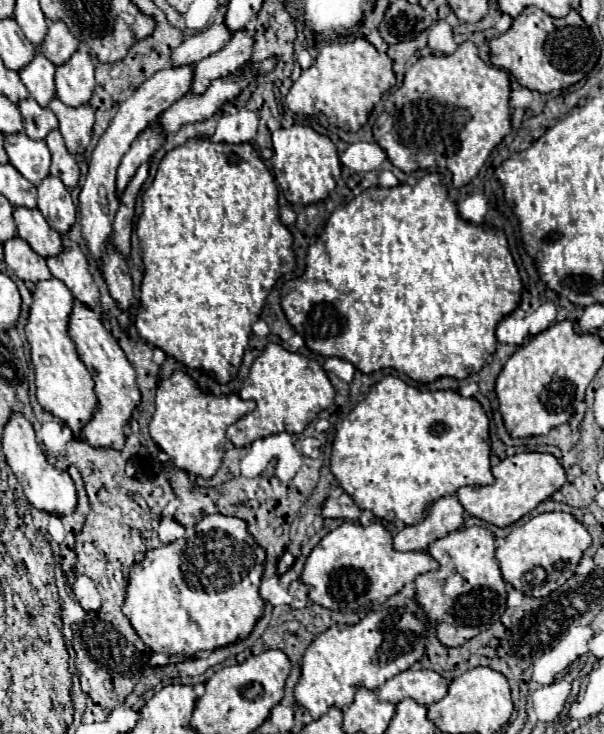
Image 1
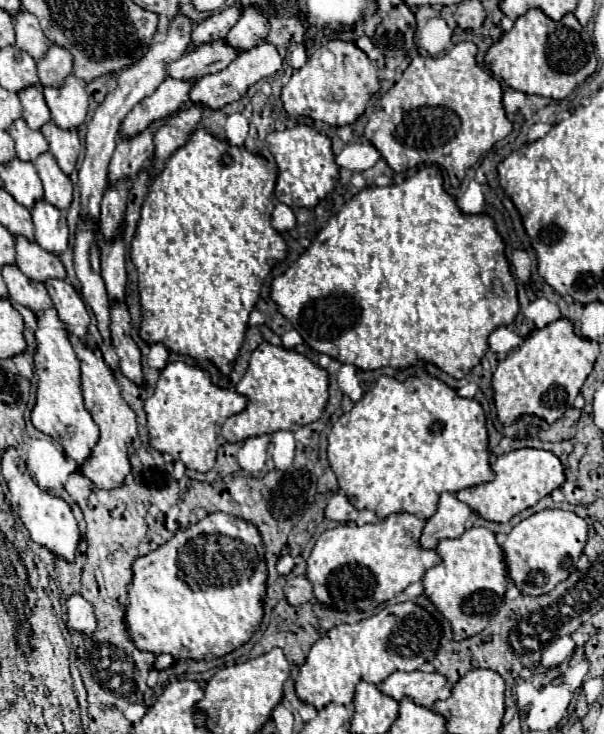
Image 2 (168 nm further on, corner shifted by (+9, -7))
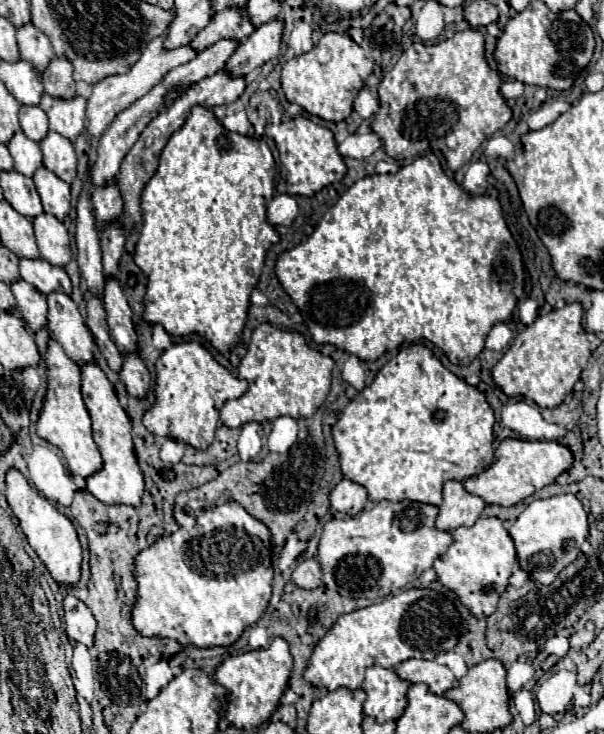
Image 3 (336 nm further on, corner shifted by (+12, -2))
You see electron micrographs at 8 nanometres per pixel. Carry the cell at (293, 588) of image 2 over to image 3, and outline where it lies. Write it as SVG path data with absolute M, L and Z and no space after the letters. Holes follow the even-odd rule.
M308 558L302 564L296 566L296 570L292 572L292 582L304 590L312 590L318 588L322 584L322 568L320 562L316 558Z

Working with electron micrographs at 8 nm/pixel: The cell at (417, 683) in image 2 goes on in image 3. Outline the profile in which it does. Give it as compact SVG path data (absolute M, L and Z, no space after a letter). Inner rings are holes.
M406 660L396 668L398 676L416 684L424 682L430 686L432 694L444 694L446 690L458 686L458 680L450 672L448 666L438 664L434 660Z

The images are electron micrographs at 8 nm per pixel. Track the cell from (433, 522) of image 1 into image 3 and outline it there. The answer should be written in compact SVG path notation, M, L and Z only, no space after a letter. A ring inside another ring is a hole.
M448 480L444 484L444 502L436 518L436 528L452 532L458 526L472 526L484 508L486 502L480 496L466 492L462 482Z

